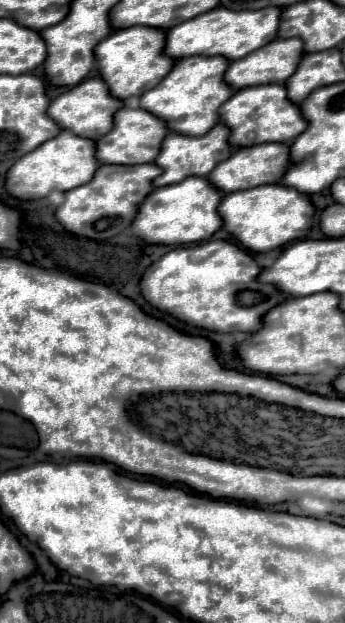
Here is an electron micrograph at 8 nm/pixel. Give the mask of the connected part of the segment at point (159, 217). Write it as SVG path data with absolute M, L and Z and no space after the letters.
M188 177L180 183L154 189L146 201L140 205L140 213L132 223L132 229L148 243L162 245L190 245L210 239L224 223L216 219L216 203L220 203L222 193L216 195L204 177Z

